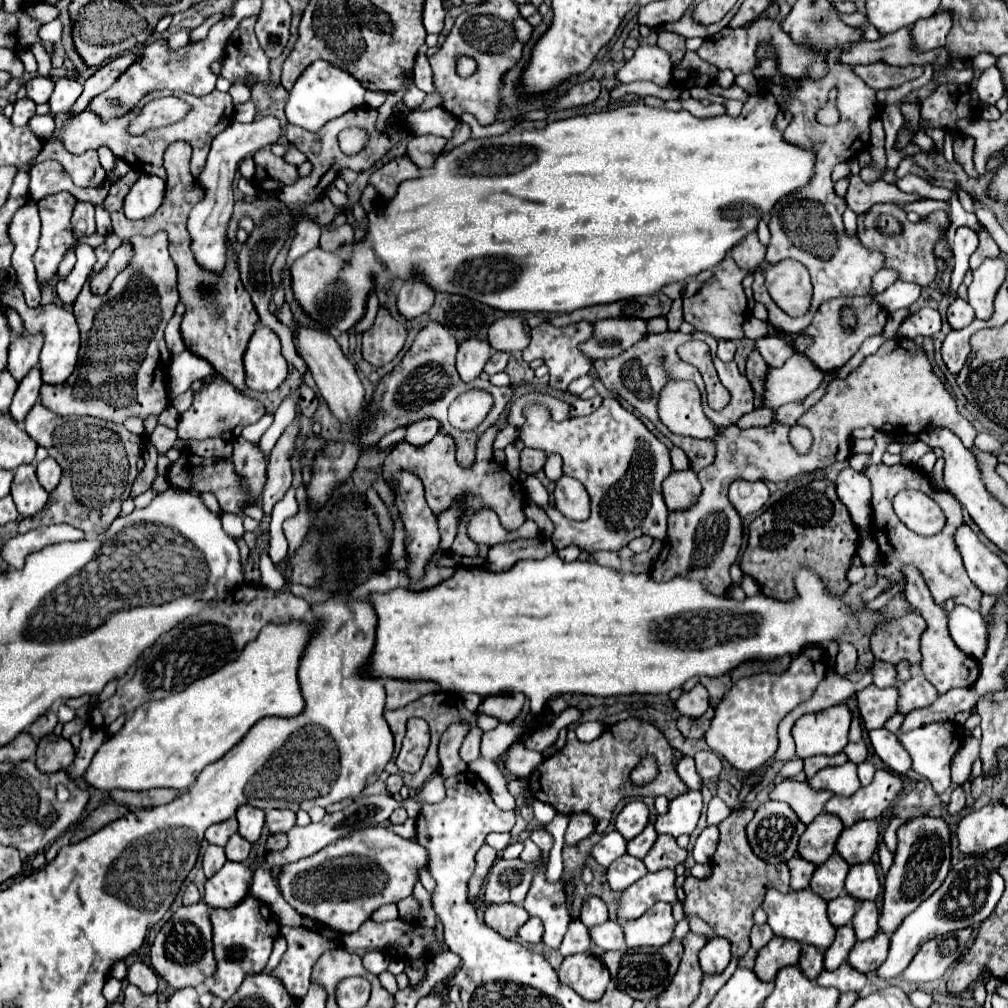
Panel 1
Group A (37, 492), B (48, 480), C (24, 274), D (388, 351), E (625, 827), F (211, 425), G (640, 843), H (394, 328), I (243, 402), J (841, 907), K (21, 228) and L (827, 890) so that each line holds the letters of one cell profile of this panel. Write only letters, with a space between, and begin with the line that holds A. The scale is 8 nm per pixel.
A
B
C K
D H
E
F I
G
J
L

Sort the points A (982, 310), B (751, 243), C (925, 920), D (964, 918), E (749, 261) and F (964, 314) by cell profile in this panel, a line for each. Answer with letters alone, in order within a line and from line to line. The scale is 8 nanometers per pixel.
A
B E
C D
F

